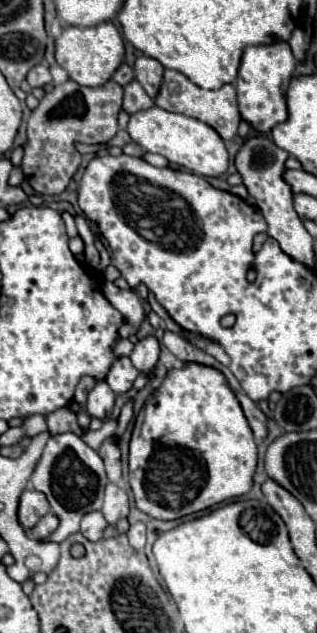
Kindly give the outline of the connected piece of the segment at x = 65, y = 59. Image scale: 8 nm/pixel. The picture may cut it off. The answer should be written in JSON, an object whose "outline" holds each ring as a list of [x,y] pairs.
{"outline":[[[101,23],[99,27],[65,27],[55,41],[55,59],[69,73],[73,81],[85,87],[99,87],[111,79],[125,55],[121,33],[113,23]]]}

